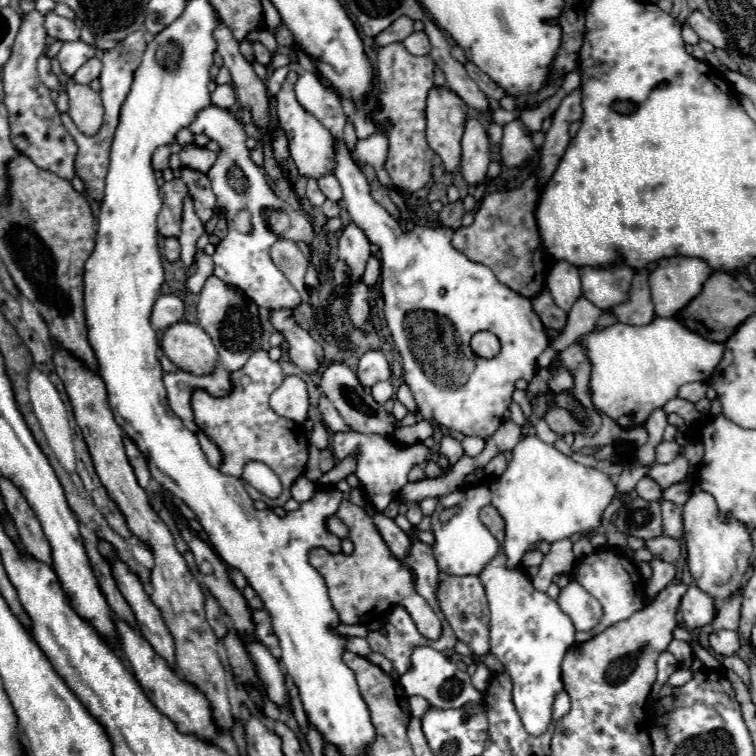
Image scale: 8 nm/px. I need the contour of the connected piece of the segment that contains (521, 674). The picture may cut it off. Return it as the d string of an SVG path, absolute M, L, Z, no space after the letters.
M498 553L480 573L480 581L486 589L488 603L490 603L490 655L494 655L502 665L504 673L512 681L512 699L516 705L516 711L524 723L524 729L530 735L542 735L550 721L554 711L554 699L560 691L564 691L562 683L562 659L568 651L568 647L574 645L574 625L572 619L562 613L558 603L550 599L546 593L536 591L530 577L522 575L522 569L508 569L506 567L506 555Z

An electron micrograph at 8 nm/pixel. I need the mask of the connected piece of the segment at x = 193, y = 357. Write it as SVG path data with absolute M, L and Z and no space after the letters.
M178 321L170 325L160 341L166 357L180 369L192 369L192 373L210 373L218 365L218 353L200 325Z

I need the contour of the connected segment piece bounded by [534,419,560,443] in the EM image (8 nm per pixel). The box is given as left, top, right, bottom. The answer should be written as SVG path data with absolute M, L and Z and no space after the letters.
M536 419L534 429L536 429L536 435L538 435L544 443L554 443L554 441L560 437L560 435L556 435L556 433L546 425L544 419Z

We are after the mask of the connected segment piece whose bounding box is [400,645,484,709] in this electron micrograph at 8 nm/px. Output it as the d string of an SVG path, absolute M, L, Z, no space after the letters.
M416 647L412 651L412 667L400 677L400 685L404 687L406 695L420 695L424 697L432 707L436 709L458 709L466 703L480 703L482 693L476 691L470 683L470 677L466 671L458 667L458 663L444 653L432 649L432 647Z

